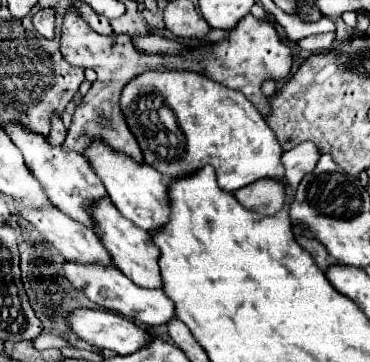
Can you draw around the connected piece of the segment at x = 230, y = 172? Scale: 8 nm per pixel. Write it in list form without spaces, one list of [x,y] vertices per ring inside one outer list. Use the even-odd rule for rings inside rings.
[[[153,70],[133,78],[121,92],[121,112],[133,132],[143,160],[157,168],[165,178],[177,178],[189,174],[205,164],[211,164],[217,172],[219,188],[235,192],[259,178],[283,178],[285,170],[281,164],[281,146],[277,136],[271,132],[259,110],[237,90],[231,90],[211,78],[191,70]],[[161,108],[173,114],[173,120],[161,120]]]

